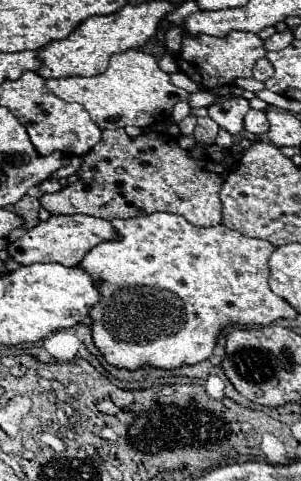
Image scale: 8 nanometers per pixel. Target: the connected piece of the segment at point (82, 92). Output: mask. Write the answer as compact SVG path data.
M139 49L111 55L109 67L103 75L47 79L45 87L63 101L81 103L101 129L119 129L127 125L147 129L151 125L159 125L167 121L177 101L185 101L189 97L185 89L179 89L171 83L169 75L159 69L153 55Z

